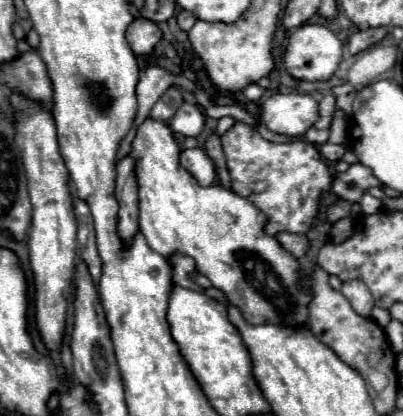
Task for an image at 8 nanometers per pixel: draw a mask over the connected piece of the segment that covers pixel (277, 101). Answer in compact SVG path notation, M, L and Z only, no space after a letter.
M272 94L262 104L262 120L276 134L302 136L316 118L318 102L308 94Z

